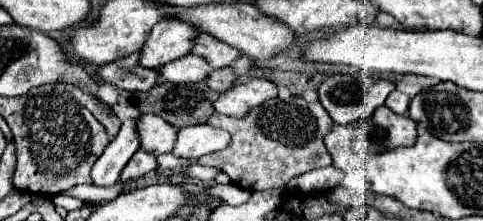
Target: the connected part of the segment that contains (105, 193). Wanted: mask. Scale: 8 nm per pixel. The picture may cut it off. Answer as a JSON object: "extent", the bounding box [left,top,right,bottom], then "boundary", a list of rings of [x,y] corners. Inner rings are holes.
{"extent":[62,180,130,200],"boundary":[[[118,180],[116,184],[112,186],[94,186],[94,184],[82,184],[82,186],[76,186],[76,188],[70,188],[68,192],[62,192],[62,194],[68,194],[68,196],[74,196],[74,198],[80,198],[80,200],[108,200],[108,198],[118,198],[122,190],[126,190],[130,182],[122,182]]]}

